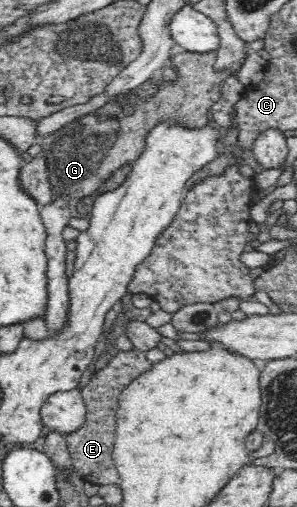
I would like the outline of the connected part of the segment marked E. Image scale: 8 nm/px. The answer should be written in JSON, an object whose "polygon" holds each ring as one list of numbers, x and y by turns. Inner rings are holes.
{"polygon":[[134,349,133,351,120,351,108,366,100,371,94,372,88,383,80,387,81,396,85,401,86,419,84,425,70,435,65,436,67,451,72,453,73,468,78,471,85,481,100,485,120,485,121,479,118,475,113,461,113,443,115,442,115,420,118,402,121,392,133,380,142,376,144,371,152,368,153,364,146,359,144,352]]}

